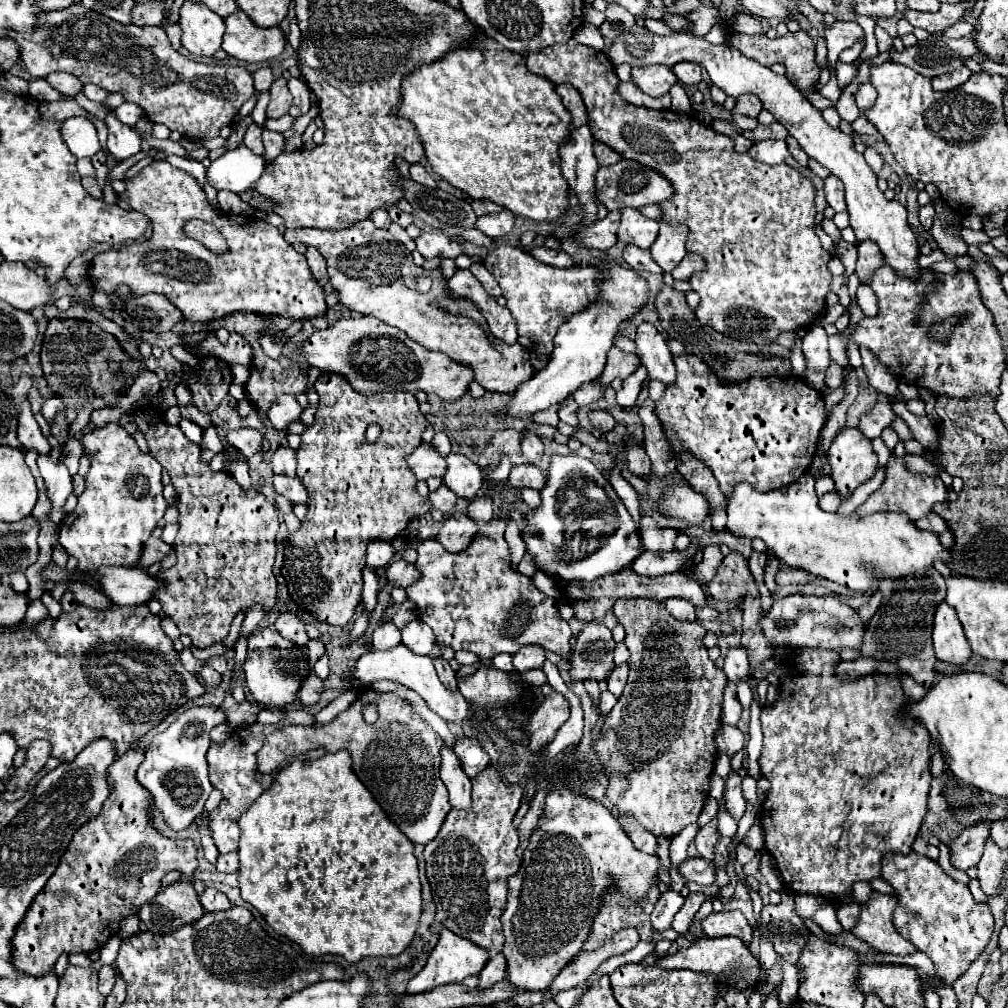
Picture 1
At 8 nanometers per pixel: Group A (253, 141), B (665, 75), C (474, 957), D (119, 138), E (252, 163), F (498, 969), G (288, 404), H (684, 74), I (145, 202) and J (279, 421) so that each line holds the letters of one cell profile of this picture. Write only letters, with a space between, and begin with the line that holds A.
A
B
C
D
E
F
G J
H
I

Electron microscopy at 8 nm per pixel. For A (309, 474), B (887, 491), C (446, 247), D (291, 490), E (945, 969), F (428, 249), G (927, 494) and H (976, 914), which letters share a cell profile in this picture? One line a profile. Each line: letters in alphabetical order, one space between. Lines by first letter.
A
B G
C F
D
E H

